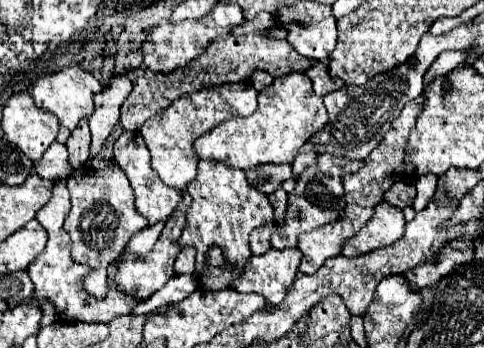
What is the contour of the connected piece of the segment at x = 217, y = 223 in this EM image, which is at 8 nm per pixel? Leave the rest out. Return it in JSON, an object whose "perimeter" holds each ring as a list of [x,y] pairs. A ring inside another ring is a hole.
{"perimeter":[[[201,161],[197,167],[197,177],[187,185],[187,193],[191,195],[191,205],[187,209],[187,225],[181,235],[181,245],[193,245],[197,249],[197,263],[195,263],[195,277],[201,287],[205,289],[223,289],[239,271],[243,263],[251,257],[249,251],[249,233],[261,225],[273,221],[271,203],[267,195],[253,191],[247,183],[245,173],[239,169],[231,169],[223,163],[215,161]],[[219,245],[227,261],[237,265],[235,271],[219,271],[219,269],[205,269],[205,253],[209,247]]]}

